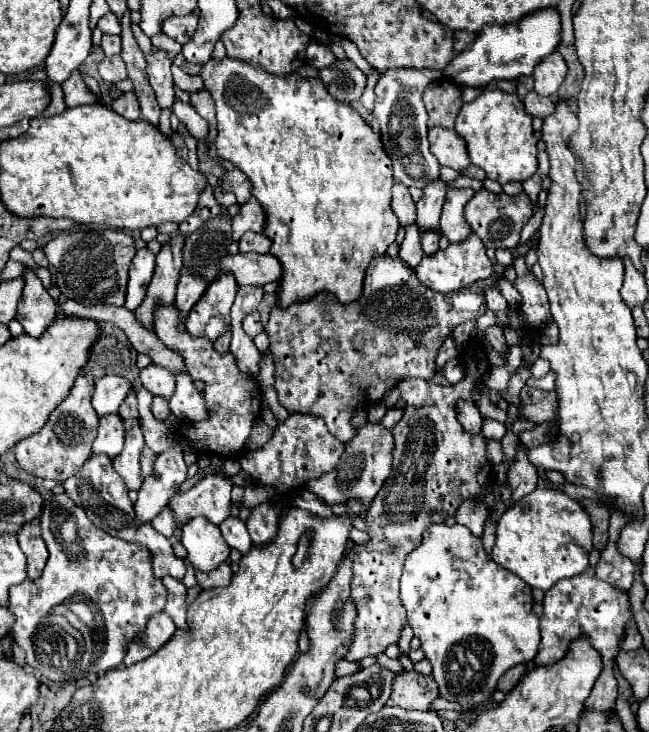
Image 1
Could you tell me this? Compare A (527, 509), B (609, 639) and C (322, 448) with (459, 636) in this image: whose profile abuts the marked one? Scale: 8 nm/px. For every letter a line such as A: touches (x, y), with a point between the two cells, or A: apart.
A: touches (512, 573)
B: touches (539, 641)
C: apart

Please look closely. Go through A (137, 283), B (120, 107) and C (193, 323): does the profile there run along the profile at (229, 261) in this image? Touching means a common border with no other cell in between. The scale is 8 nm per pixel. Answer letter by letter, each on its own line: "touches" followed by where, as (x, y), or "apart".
A: apart
B: apart
C: touches (231, 274)

